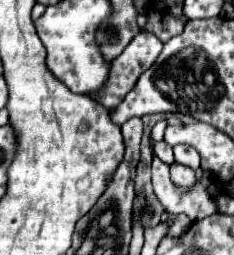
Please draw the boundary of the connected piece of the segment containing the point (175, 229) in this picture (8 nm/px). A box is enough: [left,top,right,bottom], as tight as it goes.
[165,215,191,237]

